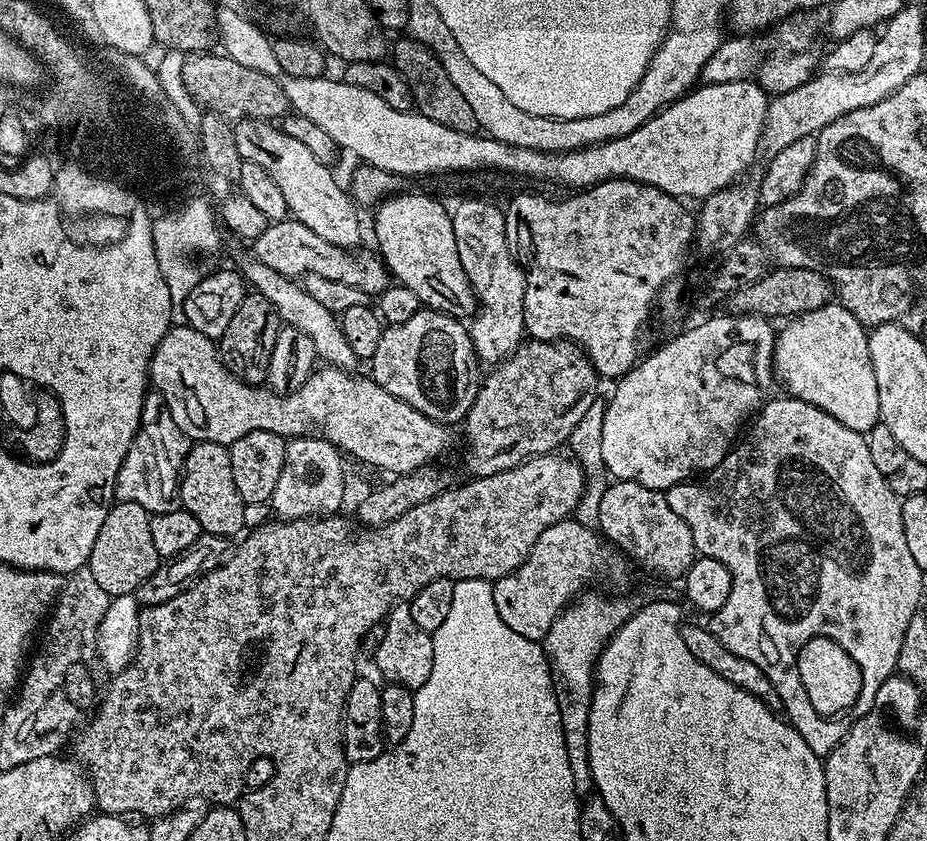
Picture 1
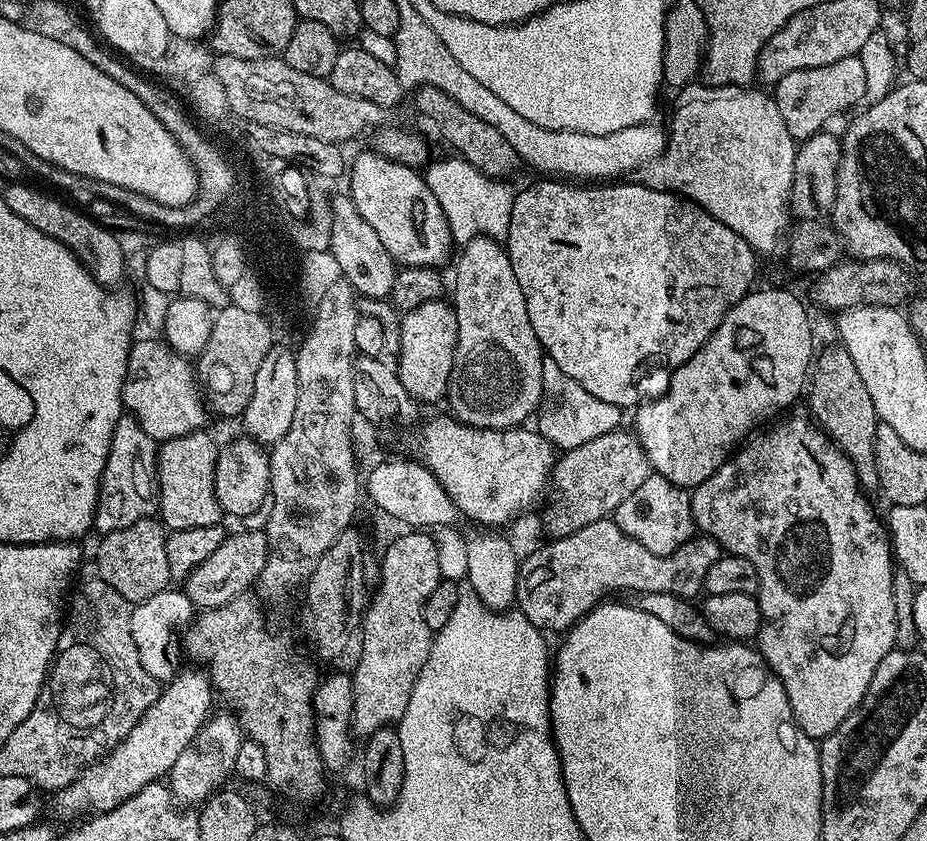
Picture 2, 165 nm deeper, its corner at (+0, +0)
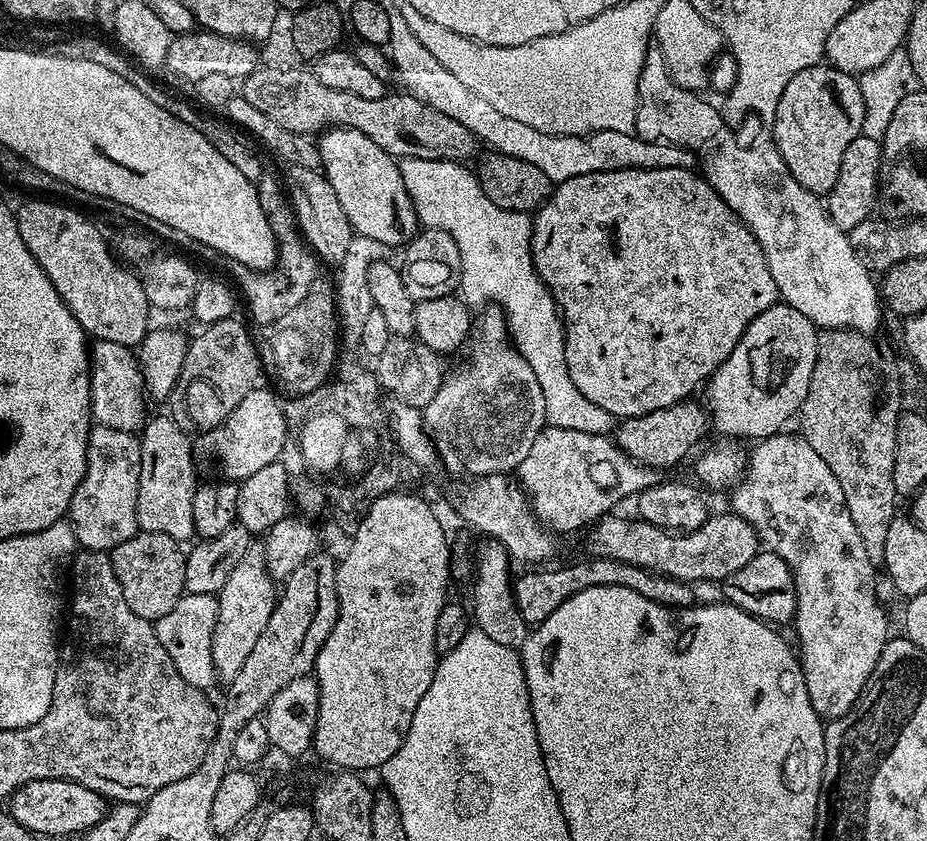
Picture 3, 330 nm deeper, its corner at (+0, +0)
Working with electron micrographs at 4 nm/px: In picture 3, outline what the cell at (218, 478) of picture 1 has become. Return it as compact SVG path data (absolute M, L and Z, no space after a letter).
M167 414L156 416L145 423L139 433L142 450L142 474L138 478L138 506L136 507L136 527L141 532L170 534L170 538L188 542L196 536L194 526L194 494L198 487L196 480L197 461L192 456L192 441L189 433L181 428Z

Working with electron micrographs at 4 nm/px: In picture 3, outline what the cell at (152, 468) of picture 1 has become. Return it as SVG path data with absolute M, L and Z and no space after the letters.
M96 424L88 436L86 450L86 474L70 498L66 516L76 535L77 545L89 552L111 553L113 548L122 546L126 538L134 538L136 527L136 507L138 506L138 478L142 474L142 450L139 435L122 430L110 430L110 426Z

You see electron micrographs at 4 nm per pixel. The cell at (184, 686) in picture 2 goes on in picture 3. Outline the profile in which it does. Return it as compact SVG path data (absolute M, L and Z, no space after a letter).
M253 546L230 570L230 578L226 578L226 586L218 593L216 602L216 625L212 635L212 657L216 667L216 675L221 681L227 682L242 670L242 662L250 658L250 650L254 650L254 642L266 630L266 622L270 622L270 614L274 614L276 597L278 595L277 581L272 579L264 561L263 551Z

